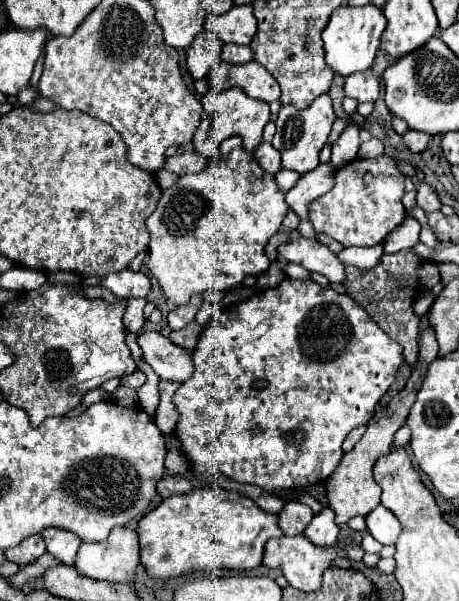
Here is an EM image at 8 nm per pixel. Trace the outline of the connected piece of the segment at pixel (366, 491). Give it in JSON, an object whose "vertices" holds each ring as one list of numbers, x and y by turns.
{"vertices":[[426,327,420,331,420,337,418,337,418,347,420,347,420,353,418,353,418,361,416,361,416,367,412,369,412,375,408,377,408,383,406,387,388,403,386,409,380,409,372,421,368,423,368,429,366,433,362,435,362,439,356,443,356,447,350,451,350,453,344,453,340,465,336,467,336,471,326,479,326,489,328,489,328,503,330,503,330,509,336,513,336,523,342,525,346,523,348,519,356,517,356,515,368,515,372,509,376,509,376,505,380,505,380,485,374,481,372,477,372,469,376,465,376,461,380,457,386,457,386,453,390,451,390,445,392,445,392,439,396,435,396,431,404,425,406,417,408,417,408,411,410,407,414,405,416,401,416,393,424,381,424,375,426,375,426,369,428,365,438,357,438,341,434,337,434,329,432,327]]}

